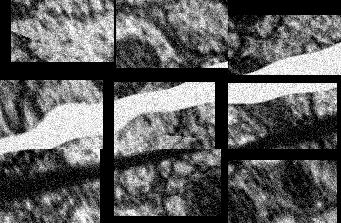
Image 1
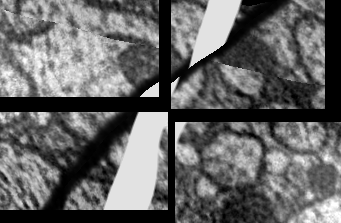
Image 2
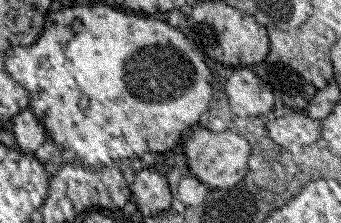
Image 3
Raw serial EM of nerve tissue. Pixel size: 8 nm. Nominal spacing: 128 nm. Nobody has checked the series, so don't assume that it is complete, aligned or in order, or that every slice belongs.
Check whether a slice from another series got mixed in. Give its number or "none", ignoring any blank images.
none

